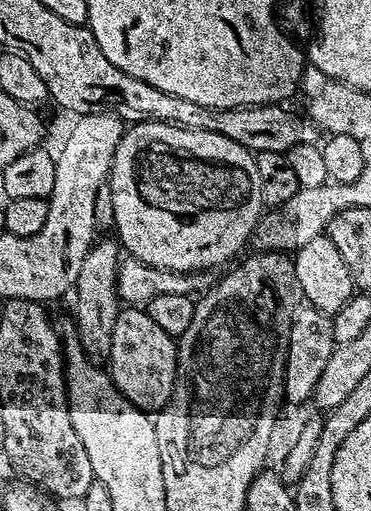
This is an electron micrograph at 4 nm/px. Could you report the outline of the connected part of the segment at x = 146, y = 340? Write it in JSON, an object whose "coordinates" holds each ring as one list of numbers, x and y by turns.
{"coordinates":[[127,306,119,310,116,329,112,329,112,349,108,360,108,374,118,392,141,411,157,413,172,397,177,372,178,344,175,336,164,333,164,329,148,317,145,309]]}

